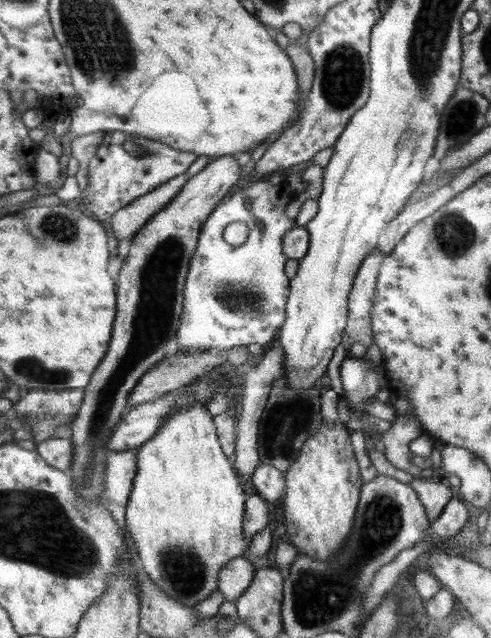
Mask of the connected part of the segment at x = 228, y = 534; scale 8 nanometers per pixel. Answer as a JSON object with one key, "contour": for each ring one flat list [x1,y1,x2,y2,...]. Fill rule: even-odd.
{"contour":[[193,402,185,409,181,408,167,416,167,421,159,426,151,439,143,445,133,449,136,455,137,471,132,483,132,490,126,506,126,533,130,535,136,547,137,563,139,567,152,579,152,582,159,586,170,598,184,603,189,607,194,607,203,601,213,591,218,589,218,575,223,566,231,559,245,556,245,551,249,547,249,539,243,535,244,506,248,494,239,482,238,474,234,470,232,463,224,454,220,446,218,435,216,434,213,416,209,413,206,403]]}

